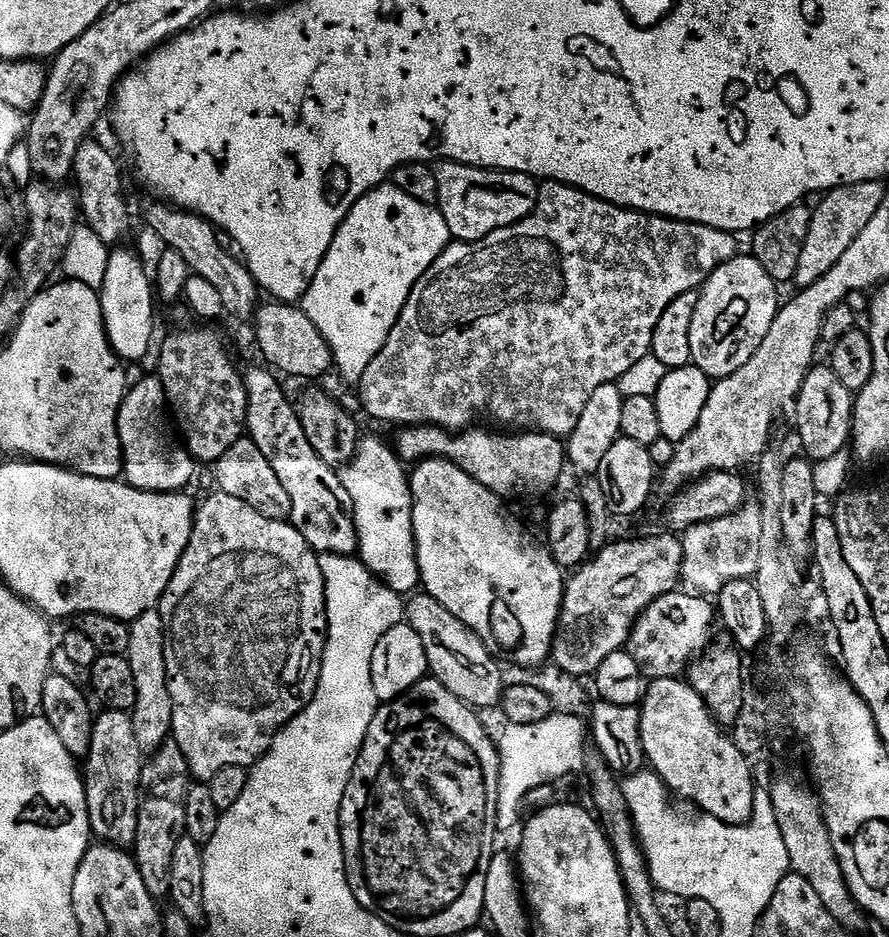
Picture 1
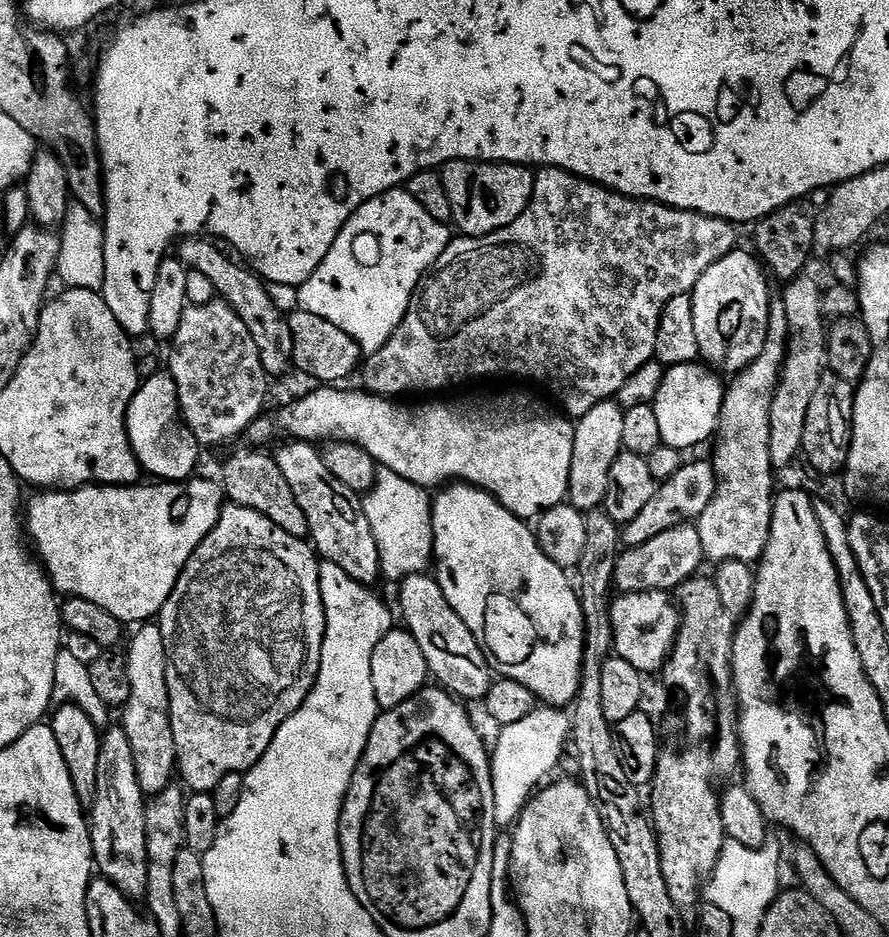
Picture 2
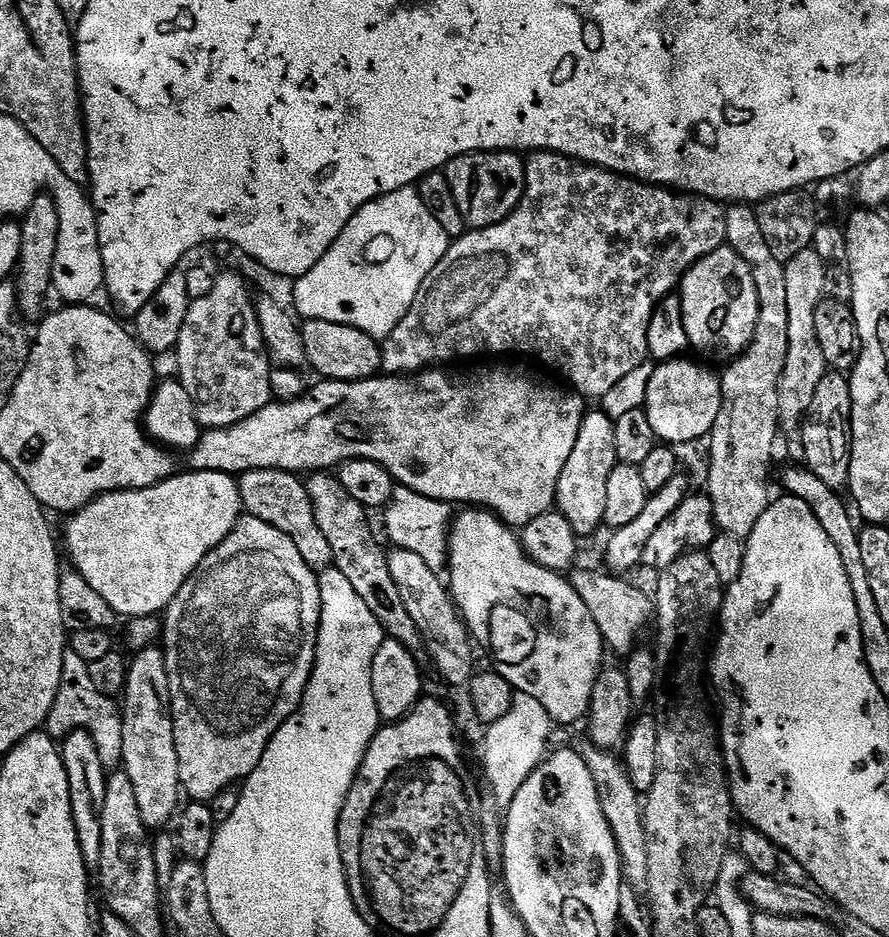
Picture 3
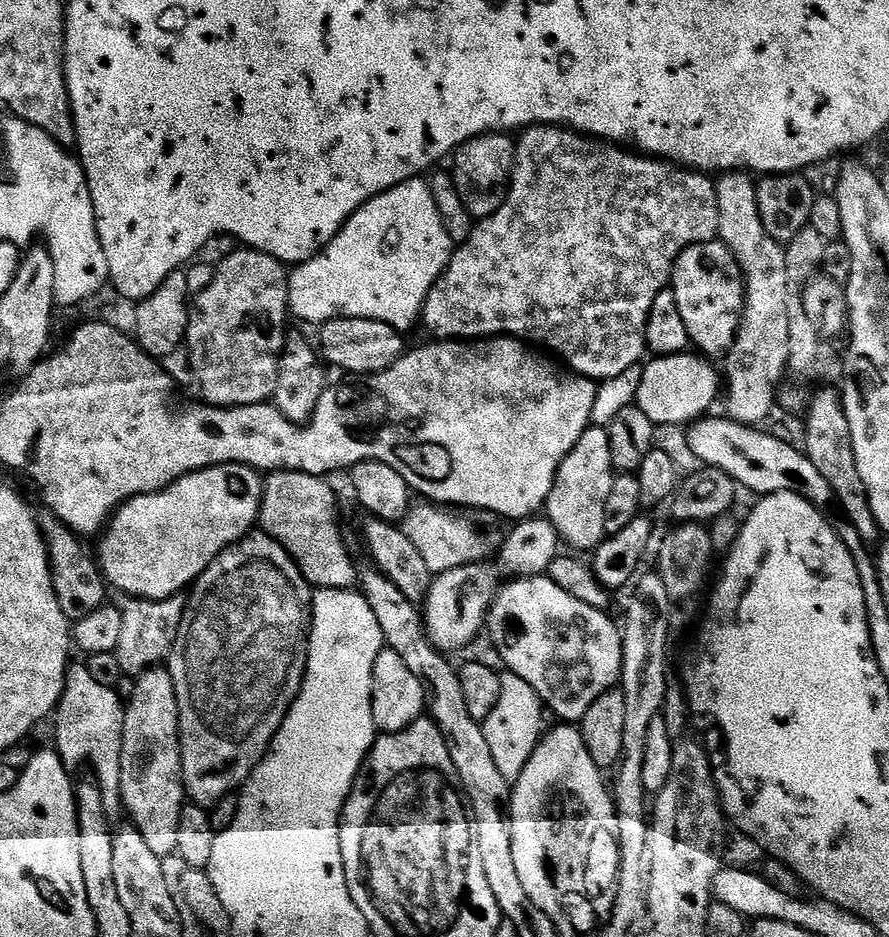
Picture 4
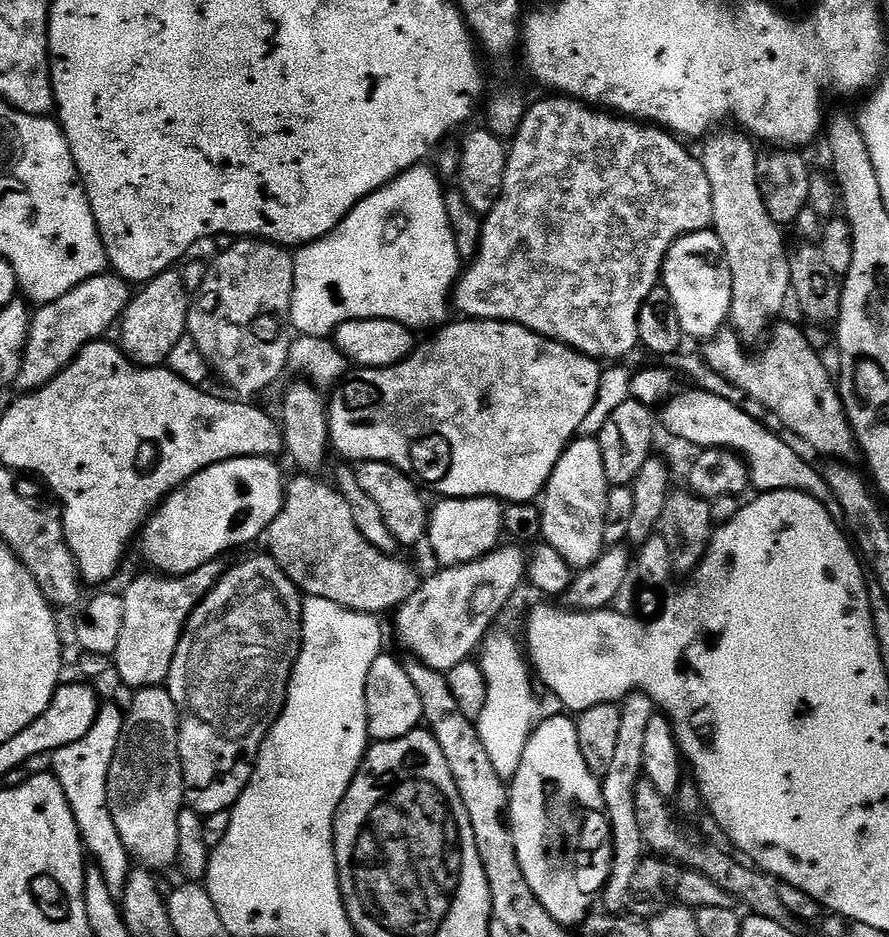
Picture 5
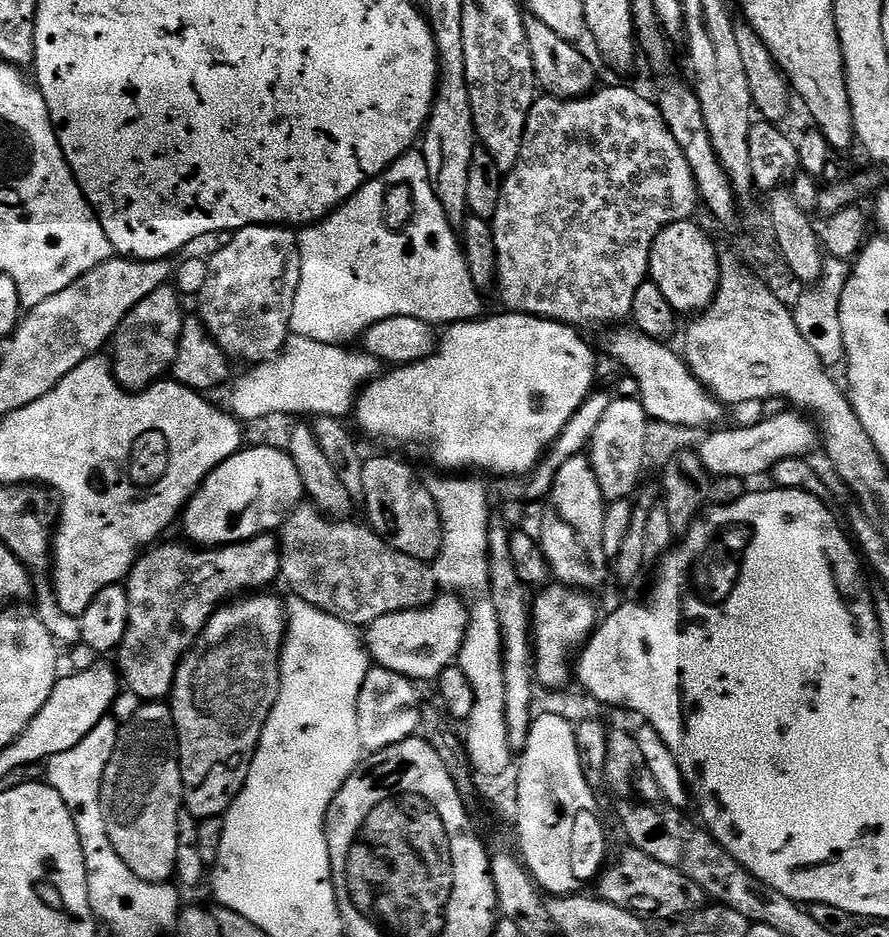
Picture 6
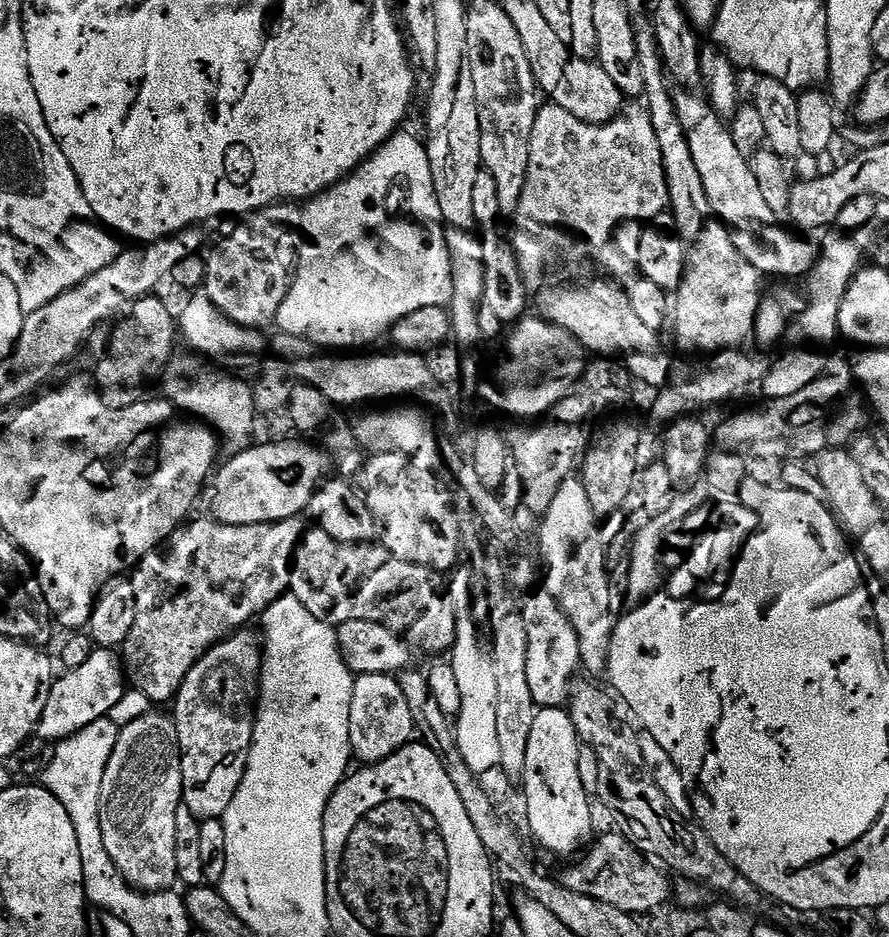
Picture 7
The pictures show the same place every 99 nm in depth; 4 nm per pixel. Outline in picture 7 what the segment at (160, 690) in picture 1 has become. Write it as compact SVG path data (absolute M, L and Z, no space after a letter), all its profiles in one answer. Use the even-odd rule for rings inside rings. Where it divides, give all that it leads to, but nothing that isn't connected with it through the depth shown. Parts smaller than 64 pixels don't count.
M153 710L147 716L138 718L121 728L118 734L118 746L114 746L114 754L110 754L110 762L106 766L106 778L102 778L102 798L100 799L100 813L102 814L102 838L106 842L106 850L110 858L118 866L118 870L126 878L126 882L133 888L139 888L142 892L149 894L154 892L167 892L177 883L176 867L178 861L174 859L174 834L178 819L178 806L183 801L182 790L182 758L180 757L180 743L178 742L178 730L175 719L159 716L159 711Z

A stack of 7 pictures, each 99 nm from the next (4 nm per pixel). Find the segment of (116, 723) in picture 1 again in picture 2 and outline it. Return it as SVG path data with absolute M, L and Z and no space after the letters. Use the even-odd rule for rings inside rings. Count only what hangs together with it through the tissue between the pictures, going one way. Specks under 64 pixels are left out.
M109 727L101 735L98 750L98 786L96 797L90 805L90 831L92 834L92 855L99 875L109 880L116 889L133 902L143 901L146 897L146 874L148 855L146 854L146 822L144 810L146 793L140 789L138 774L134 770L134 750L130 750L130 738L126 738L123 727Z

